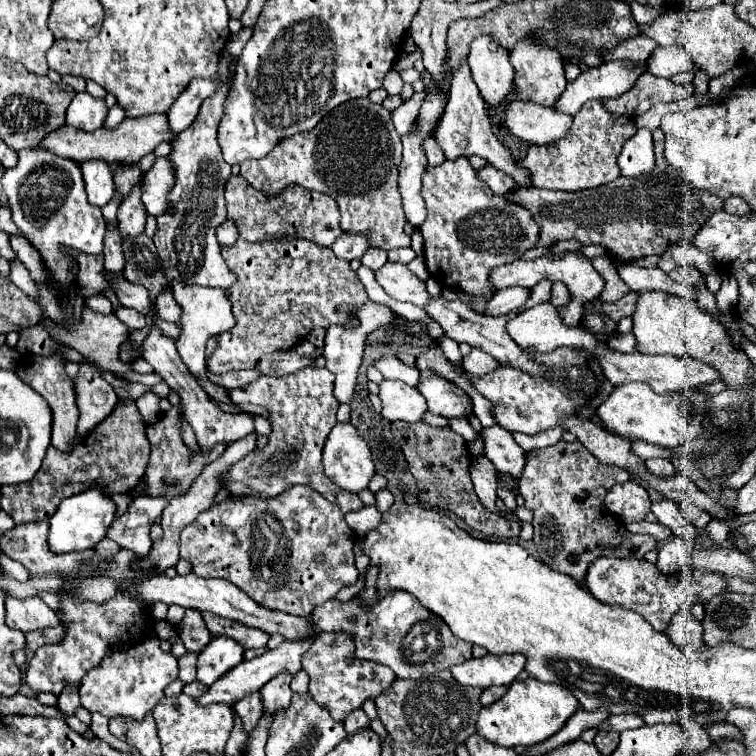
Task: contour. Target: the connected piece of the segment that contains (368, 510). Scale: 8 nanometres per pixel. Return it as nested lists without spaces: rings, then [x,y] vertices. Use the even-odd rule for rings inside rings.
[[[363,507],[361,511],[351,511],[351,513],[347,513],[345,515],[345,519],[347,519],[347,525],[361,537],[361,535],[365,535],[367,531],[371,531],[371,529],[375,529],[379,523],[381,523],[381,519],[379,519],[381,515],[379,515],[379,511],[375,509],[375,507]]]

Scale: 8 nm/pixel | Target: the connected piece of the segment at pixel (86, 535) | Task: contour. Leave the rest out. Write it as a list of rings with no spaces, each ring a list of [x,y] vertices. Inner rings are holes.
[[[93,487],[89,491],[83,491],[75,497],[63,499],[63,503],[59,505],[57,513],[51,517],[49,525],[49,549],[55,555],[61,553],[71,553],[71,551],[87,551],[87,549],[95,549],[95,545],[105,539],[107,529],[113,521],[115,515],[115,503],[111,501],[109,495],[103,493],[101,487]]]

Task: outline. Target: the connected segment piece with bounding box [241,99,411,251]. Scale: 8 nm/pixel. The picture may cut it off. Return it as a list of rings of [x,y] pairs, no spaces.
[[[353,99],[335,107],[319,127],[283,139],[271,155],[243,163],[241,177],[269,197],[291,185],[327,193],[339,205],[343,233],[361,233],[369,239],[369,247],[389,251],[411,245],[411,237],[403,231],[407,221],[397,191],[399,163],[401,139],[395,133],[391,113],[369,99]]]

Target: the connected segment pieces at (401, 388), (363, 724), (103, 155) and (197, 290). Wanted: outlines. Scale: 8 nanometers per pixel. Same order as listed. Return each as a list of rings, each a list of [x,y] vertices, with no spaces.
[[[383,379],[379,383],[379,399],[381,399],[381,417],[387,421],[421,421],[427,411],[427,403],[423,395],[411,385],[401,381]]]
[[[357,709],[351,715],[347,715],[347,719],[343,721],[343,727],[347,731],[347,737],[351,737],[351,735],[355,735],[355,731],[369,729],[369,717],[365,715],[363,709]]]
[[[147,115],[147,117],[125,119],[115,129],[97,129],[91,133],[75,129],[75,127],[61,127],[61,129],[53,131],[51,135],[47,135],[47,139],[43,139],[41,147],[47,151],[53,151],[55,155],[69,157],[77,163],[83,163],[87,159],[101,159],[101,161],[113,165],[117,161],[139,161],[143,155],[151,153],[159,143],[163,143],[163,141],[171,143],[171,139],[175,139],[175,135],[171,135],[171,131],[167,127],[167,115]]]
[[[171,283],[173,299],[179,303],[183,315],[181,315],[181,337],[177,341],[177,351],[183,359],[183,363],[189,367],[191,373],[205,379],[205,349],[207,339],[213,333],[231,331],[235,327],[235,317],[231,311],[231,301],[227,299],[225,291],[219,287],[201,287],[201,285],[185,285],[185,283]]]

